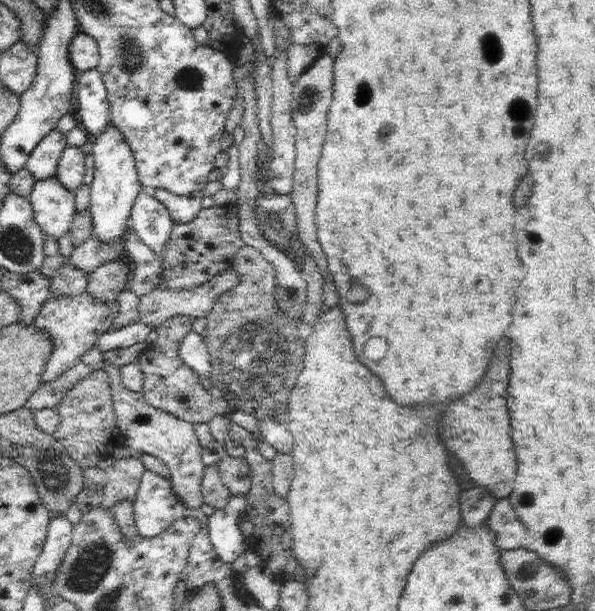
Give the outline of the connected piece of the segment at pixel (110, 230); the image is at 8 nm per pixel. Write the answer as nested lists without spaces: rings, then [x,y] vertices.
[[[111,123],[106,130],[92,139],[92,153],[95,169],[91,188],[89,209],[94,224],[93,234],[102,241],[112,245],[118,242],[126,232],[127,224],[135,200],[144,194],[145,190],[137,175],[134,153],[123,137],[123,134]]]

